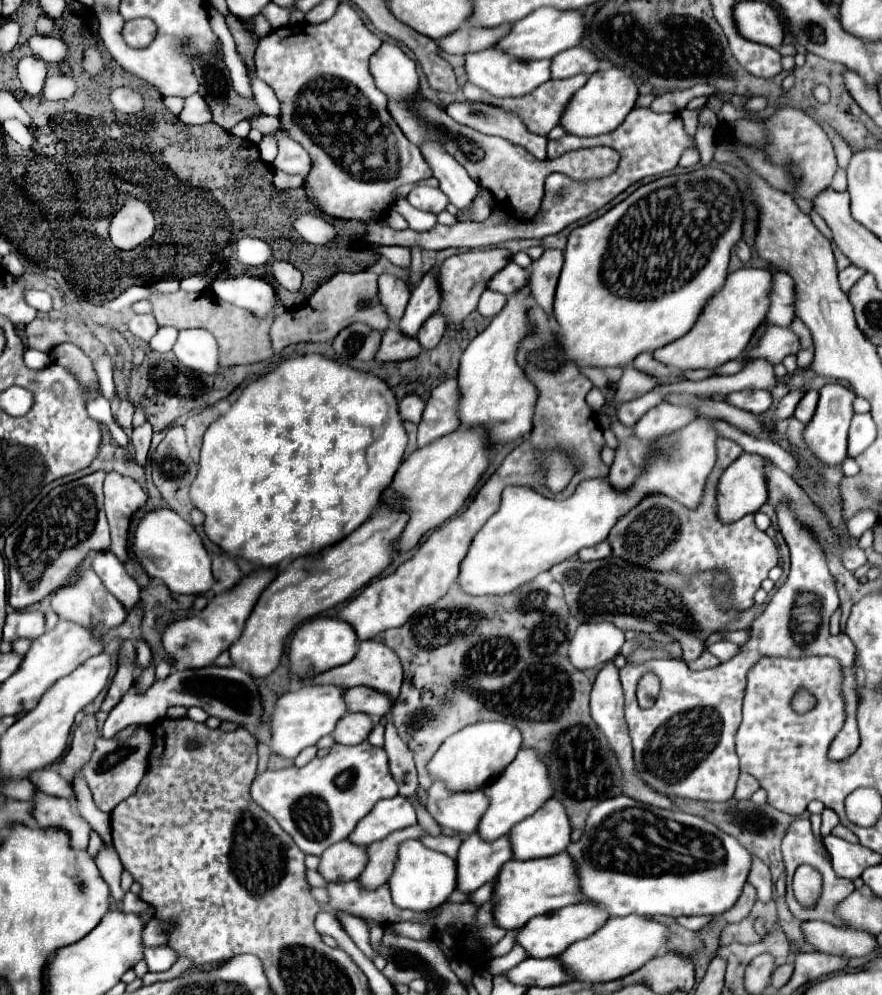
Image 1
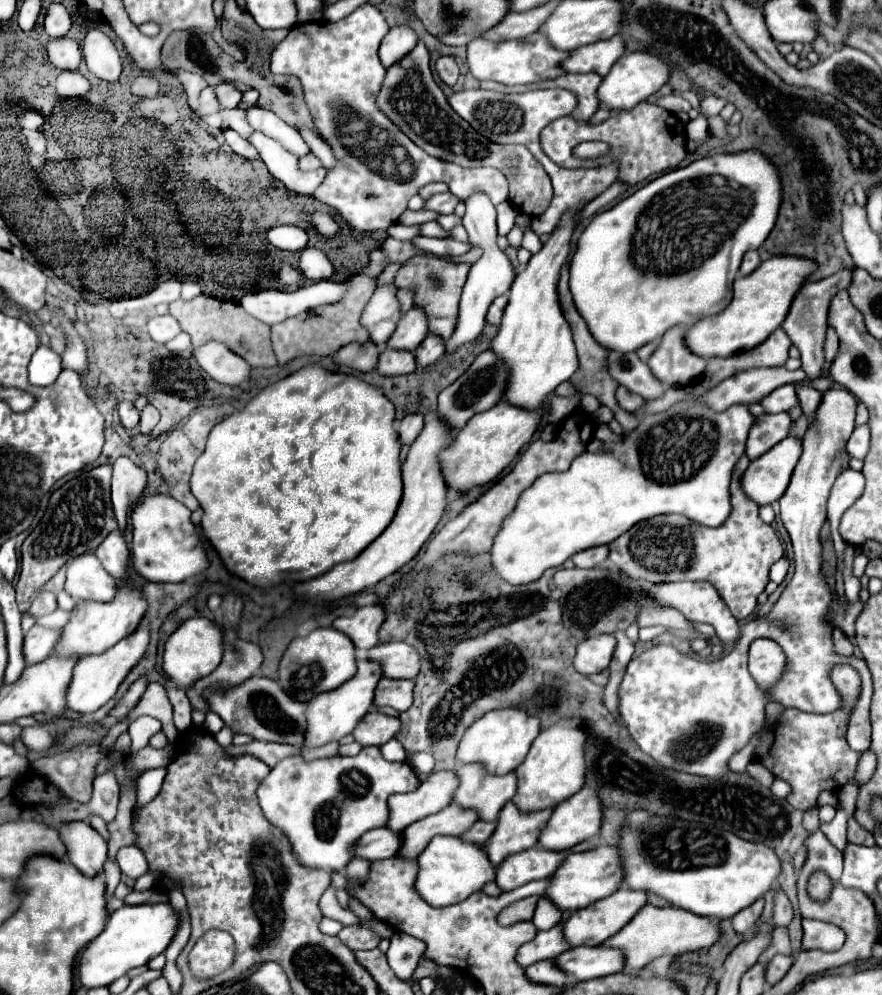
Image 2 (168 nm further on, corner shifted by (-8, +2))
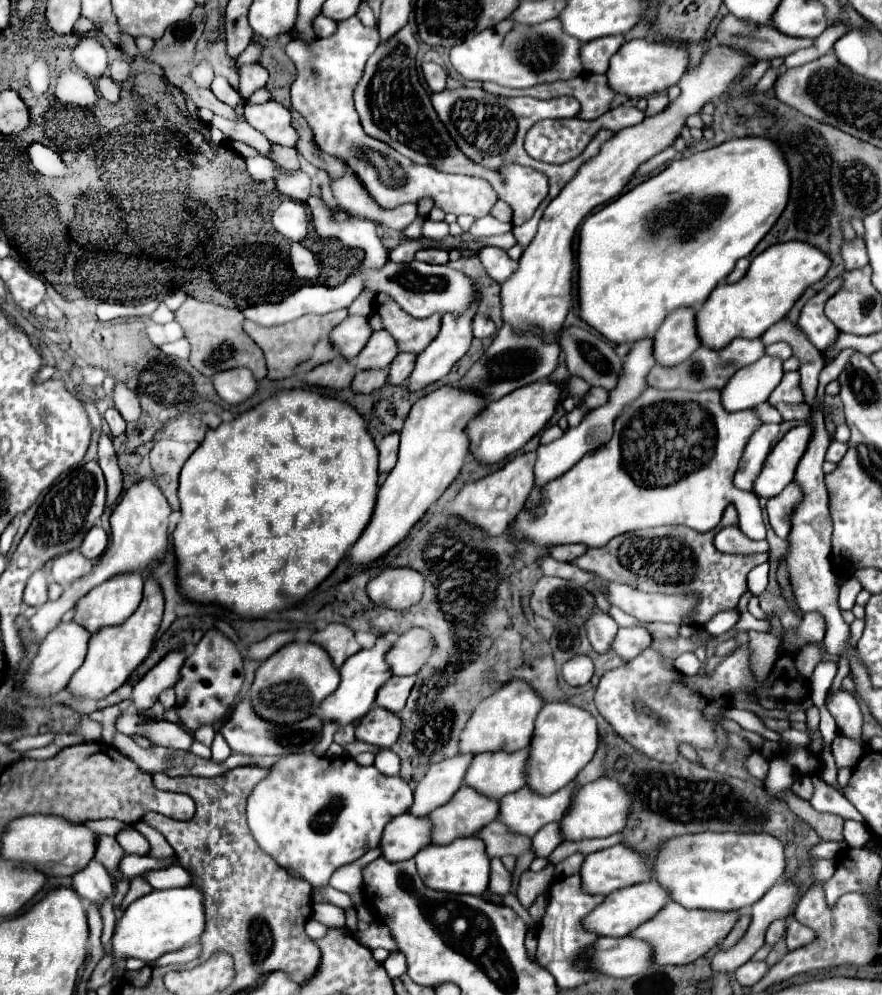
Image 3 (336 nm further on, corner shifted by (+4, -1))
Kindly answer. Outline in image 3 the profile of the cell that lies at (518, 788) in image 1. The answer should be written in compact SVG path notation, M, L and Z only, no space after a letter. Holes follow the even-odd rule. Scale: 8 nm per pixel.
M568 702L544 704L536 718L536 730L530 746L528 786L540 794L552 794L570 784L578 776L578 772L592 760L598 748L596 720L590 712Z

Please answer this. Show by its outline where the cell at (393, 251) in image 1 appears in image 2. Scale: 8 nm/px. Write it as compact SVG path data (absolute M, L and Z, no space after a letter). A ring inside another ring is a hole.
M414 255L404 265L400 267L400 273L396 277L398 287L412 287L416 291L414 305L420 305L428 313L428 323L430 323L430 333L436 333L444 339L448 339L458 321L458 303L460 303L460 293L466 283L470 263L454 263L436 255Z

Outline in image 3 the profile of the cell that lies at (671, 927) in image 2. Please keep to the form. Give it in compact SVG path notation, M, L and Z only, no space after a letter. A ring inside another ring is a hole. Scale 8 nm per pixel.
M668 902L666 908L656 914L652 920L648 920L646 924L642 924L640 928L636 928L630 936L636 936L640 940L646 940L652 948L654 948L654 962L656 964L688 964L698 960L700 956L704 956L710 948L714 948L716 944L720 944L724 940L724 936L728 936L728 932L732 930L732 924L736 924L738 916L742 914L742 910L738 912L708 912L708 910L686 910L684 906L676 904L676 902Z

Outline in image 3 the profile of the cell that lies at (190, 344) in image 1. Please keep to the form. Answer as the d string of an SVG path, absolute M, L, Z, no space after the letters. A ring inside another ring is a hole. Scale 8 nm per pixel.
M234 368L234 370L218 372L216 376L212 376L212 382L218 396L228 404L242 404L250 396L254 396L258 390L258 384L252 372L248 372L248 368Z

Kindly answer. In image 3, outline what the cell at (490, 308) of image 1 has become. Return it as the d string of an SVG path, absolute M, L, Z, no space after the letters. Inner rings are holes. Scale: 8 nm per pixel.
M478 314L474 318L474 336L476 338L488 338L488 336L494 336L494 334L496 334L494 322L486 314Z

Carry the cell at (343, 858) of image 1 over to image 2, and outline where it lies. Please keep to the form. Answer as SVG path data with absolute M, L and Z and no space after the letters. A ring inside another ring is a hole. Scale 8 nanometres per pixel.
M386 827L372 829L360 837L354 845L354 857L362 857L366 861L380 861L380 859L390 859L398 853L400 849L400 833L394 833Z

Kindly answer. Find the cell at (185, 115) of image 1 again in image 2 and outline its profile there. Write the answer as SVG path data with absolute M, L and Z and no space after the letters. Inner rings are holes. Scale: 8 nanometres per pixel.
M222 83L214 91L216 91L216 99L222 109L234 109L240 103L242 93L234 83Z

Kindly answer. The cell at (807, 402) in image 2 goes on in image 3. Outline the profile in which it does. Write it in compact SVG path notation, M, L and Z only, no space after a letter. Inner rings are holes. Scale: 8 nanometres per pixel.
M784 372L782 382L778 384L778 388L768 398L770 406L776 406L778 402L788 402L788 404L804 402L802 388L800 388L800 374L798 372Z

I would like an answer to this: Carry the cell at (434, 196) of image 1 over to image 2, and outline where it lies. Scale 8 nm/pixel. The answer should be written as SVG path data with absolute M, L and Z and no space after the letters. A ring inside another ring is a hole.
M446 191L446 193L436 193L436 195L432 195L430 199L426 199L426 201L424 201L424 207L426 207L428 211L436 211L436 213L440 213L440 215L450 215L450 213L454 213L454 207L456 207L458 203L460 203L460 201L456 201L456 197L452 197L452 193Z

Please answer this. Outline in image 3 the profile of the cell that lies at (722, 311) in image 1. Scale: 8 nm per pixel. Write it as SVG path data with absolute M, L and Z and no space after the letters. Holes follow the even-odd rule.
M800 240L776 244L764 254L758 254L742 280L736 284L718 284L718 288L712 290L708 300L696 312L696 326L702 344L720 350L738 336L760 338L770 326L790 312L806 288L826 276L830 266L832 260L828 260L820 248L812 248Z

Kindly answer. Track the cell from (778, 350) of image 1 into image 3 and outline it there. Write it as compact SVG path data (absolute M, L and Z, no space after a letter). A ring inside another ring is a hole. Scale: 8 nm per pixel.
M736 338L732 340L732 344L728 344L728 348L720 348L720 350L710 350L700 346L684 364L678 364L676 368L660 368L660 364L656 364L650 374L648 374L648 386L654 388L662 388L662 390L676 390L676 388L684 388L690 392L700 392L700 390L710 390L710 388L724 388L724 382L730 380L730 376L760 360L760 356L764 356L764 344L756 338L756 340L744 340L744 338Z

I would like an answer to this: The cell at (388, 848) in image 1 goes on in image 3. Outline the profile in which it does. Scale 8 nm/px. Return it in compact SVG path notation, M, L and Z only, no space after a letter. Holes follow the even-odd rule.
M462 786L448 804L428 814L434 824L432 842L448 844L460 836L472 836L496 820L498 812L498 802L488 800L488 796L480 796L474 788Z

